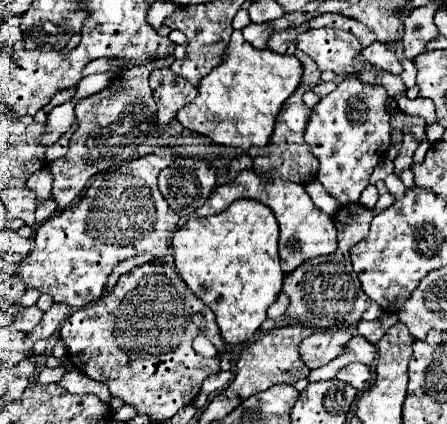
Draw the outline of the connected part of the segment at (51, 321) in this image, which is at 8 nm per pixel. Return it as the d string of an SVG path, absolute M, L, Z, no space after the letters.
M53 303L53 307L43 315L43 319L33 329L33 333L31 335L25 335L25 345L31 349L35 345L35 341L49 339L53 333L57 333L59 325L69 315L69 311L71 311L69 305L65 305L65 303Z

